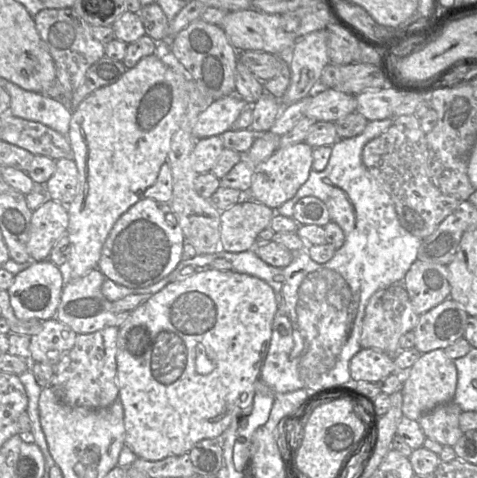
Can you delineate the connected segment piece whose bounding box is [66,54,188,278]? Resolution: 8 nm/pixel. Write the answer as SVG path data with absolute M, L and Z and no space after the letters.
M153 54L127 69L114 83L93 91L75 108L67 134L72 159L79 174L78 192L73 201L66 205L69 216L70 278L78 278L98 269L103 245L114 224L156 182L161 166L167 161L173 135L181 124L187 104L186 78Z

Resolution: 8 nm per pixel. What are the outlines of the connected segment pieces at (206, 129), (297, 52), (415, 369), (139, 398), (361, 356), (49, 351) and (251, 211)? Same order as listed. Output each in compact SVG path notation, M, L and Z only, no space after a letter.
M236 94L214 101L199 114L192 130L194 137L200 140L231 130L233 123L247 106L249 105Z
M326 29L311 32L296 40L289 64L290 84L279 99L281 105L290 106L313 94L323 69L330 63Z
M444 349L422 354L402 377L402 413L406 418L419 421L425 413L436 406L453 401L457 386L457 370L454 361L446 356Z
M199 269L196 274L184 280L171 282L134 309L126 322L118 327L117 337L118 399L124 409L125 445L138 458L159 461L169 456L189 453L201 440L219 437L230 426L235 416L242 409L250 406L253 401L255 384L260 378L261 368L270 346L272 326L277 310L278 303L275 292L265 281L235 271L217 271L215 269Z
M372 348L361 349L349 363L351 382L380 382L395 372L394 356Z
M56 318L43 321L41 331L30 337L31 362L56 365L72 349L77 334Z
M248 201L236 203L220 215L220 250L241 253L252 250L260 232L270 227L276 210L259 203Z

